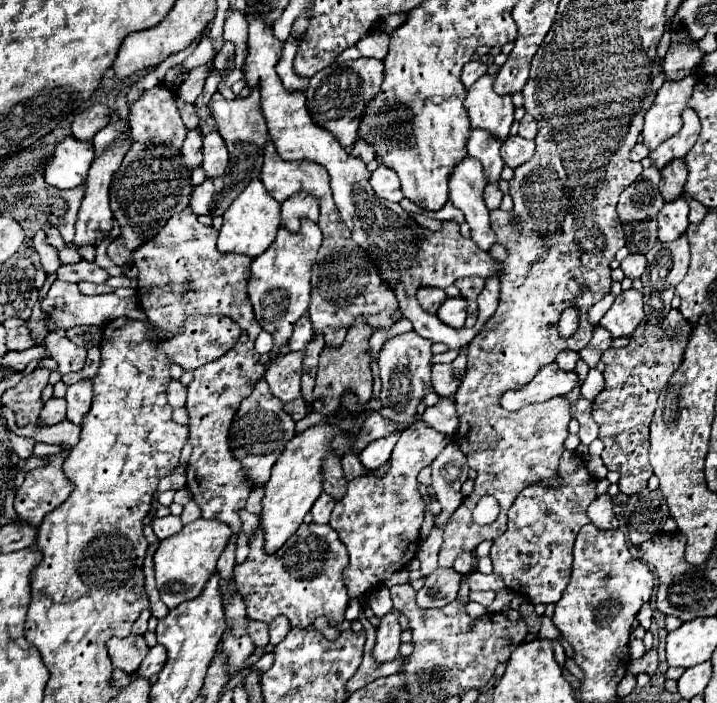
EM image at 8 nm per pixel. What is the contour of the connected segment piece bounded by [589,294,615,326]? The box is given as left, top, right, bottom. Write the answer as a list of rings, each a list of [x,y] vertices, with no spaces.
[[[605,294],[605,298],[601,298],[601,300],[599,300],[591,310],[589,310],[589,322],[591,322],[593,326],[599,326],[599,320],[601,320],[603,314],[611,308],[613,300],[615,300],[613,294]]]

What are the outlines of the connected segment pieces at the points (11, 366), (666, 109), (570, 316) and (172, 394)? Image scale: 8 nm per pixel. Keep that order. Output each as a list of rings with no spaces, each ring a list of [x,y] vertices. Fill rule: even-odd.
[[[33,346],[33,348],[23,350],[23,352],[7,352],[7,354],[3,356],[3,366],[5,366],[7,370],[23,372],[25,366],[27,366],[31,360],[35,360],[35,358],[39,358],[39,356],[43,356],[43,354],[45,354],[45,346]]]
[[[685,78],[685,82],[669,82],[665,80],[659,88],[655,102],[645,114],[643,126],[643,144],[649,150],[655,150],[661,142],[675,136],[683,126],[683,110],[687,108],[689,94],[693,92],[693,78]]]
[[[577,308],[565,310],[565,314],[561,314],[561,322],[559,322],[561,336],[567,338],[569,334],[573,334],[573,330],[577,330],[577,322],[579,322],[579,312],[577,312]]]
[[[171,380],[171,384],[167,386],[167,398],[169,398],[169,404],[171,404],[173,408],[185,406],[185,402],[187,402],[187,390],[183,388],[181,382]]]

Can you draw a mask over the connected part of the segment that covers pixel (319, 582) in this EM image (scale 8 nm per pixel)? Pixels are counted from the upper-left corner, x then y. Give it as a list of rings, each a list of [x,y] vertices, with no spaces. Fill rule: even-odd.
[[[303,524],[297,530],[297,538],[289,538],[275,554],[263,550],[265,534],[255,530],[249,542],[249,556],[245,562],[235,564],[235,582],[245,598],[247,614],[251,620],[271,622],[277,616],[287,616],[291,626],[305,628],[313,624],[317,616],[327,616],[331,626],[337,626],[345,618],[349,604],[347,586],[343,582],[343,568],[347,566],[347,548],[331,526]]]

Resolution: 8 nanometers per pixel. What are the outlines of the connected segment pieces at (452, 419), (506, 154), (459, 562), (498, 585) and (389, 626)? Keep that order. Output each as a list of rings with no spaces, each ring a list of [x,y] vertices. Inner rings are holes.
[[[440,398],[436,405],[427,407],[422,416],[417,414],[415,418],[416,422],[427,422],[429,426],[447,435],[454,435],[459,425],[454,402],[447,398]]]
[[[509,136],[501,146],[501,158],[509,168],[517,168],[527,162],[535,152],[535,142],[521,136]]]
[[[459,554],[459,558],[455,558],[455,564],[453,564],[453,568],[457,570],[457,572],[461,572],[461,574],[469,574],[471,572],[471,554]]]
[[[473,572],[469,574],[467,578],[463,578],[469,582],[471,590],[493,590],[493,592],[499,592],[505,588],[503,584],[503,578],[497,576],[497,574],[481,574],[481,572]]]
[[[397,608],[389,610],[383,618],[381,618],[381,626],[377,630],[377,644],[373,648],[373,658],[377,662],[387,662],[393,660],[399,652],[399,644],[401,644],[401,626],[399,626],[399,616],[401,612]]]

